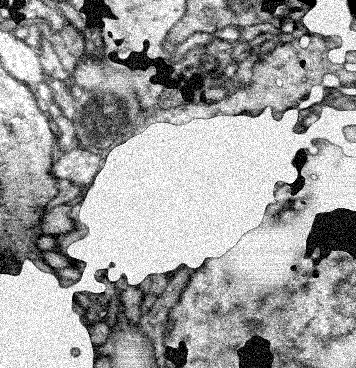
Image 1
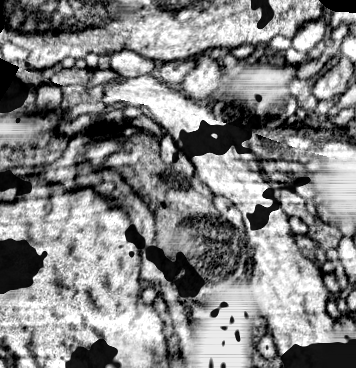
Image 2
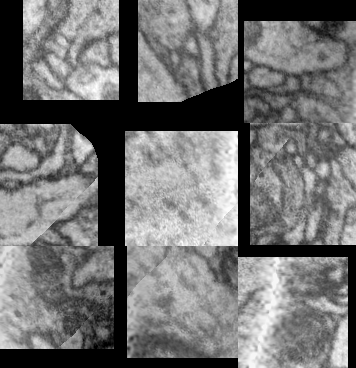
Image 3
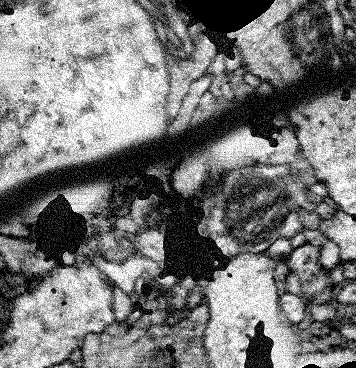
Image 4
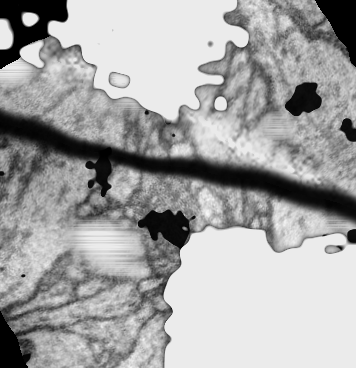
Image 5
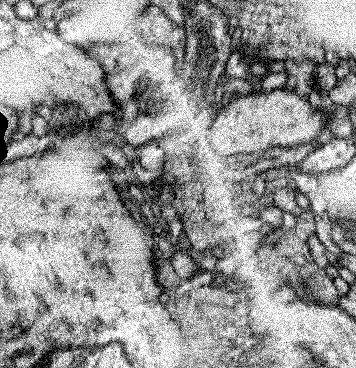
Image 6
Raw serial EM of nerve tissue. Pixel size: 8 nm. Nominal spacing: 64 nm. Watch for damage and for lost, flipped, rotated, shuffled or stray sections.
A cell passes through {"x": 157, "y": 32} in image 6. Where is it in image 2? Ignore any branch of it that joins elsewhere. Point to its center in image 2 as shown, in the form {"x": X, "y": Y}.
{"x": 205, "y": 79}

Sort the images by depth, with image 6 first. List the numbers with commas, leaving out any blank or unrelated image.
6, 3, 5, 4, 1, 2

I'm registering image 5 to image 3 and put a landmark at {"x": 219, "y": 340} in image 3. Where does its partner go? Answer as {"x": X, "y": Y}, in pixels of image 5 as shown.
{"x": 17, "y": 226}

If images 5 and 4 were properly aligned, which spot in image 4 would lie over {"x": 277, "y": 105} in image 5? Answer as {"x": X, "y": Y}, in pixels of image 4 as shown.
{"x": 306, "y": 119}

